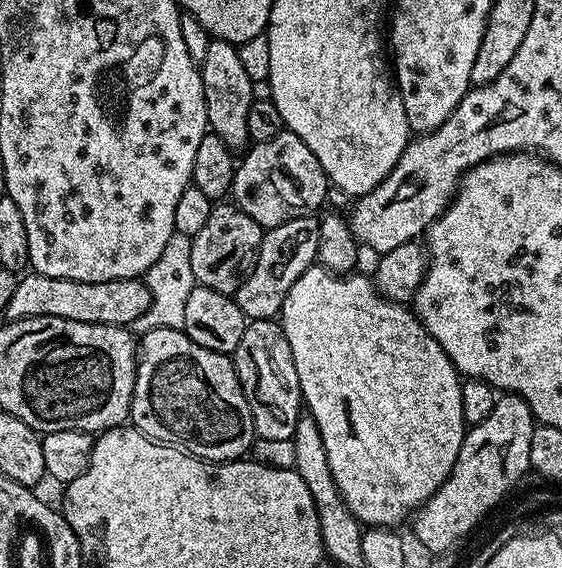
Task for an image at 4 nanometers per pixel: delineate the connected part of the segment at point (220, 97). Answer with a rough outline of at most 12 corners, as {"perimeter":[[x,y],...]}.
{"perimeter":[[219,38],[200,64],[210,130],[232,149],[250,137],[255,83]]}

